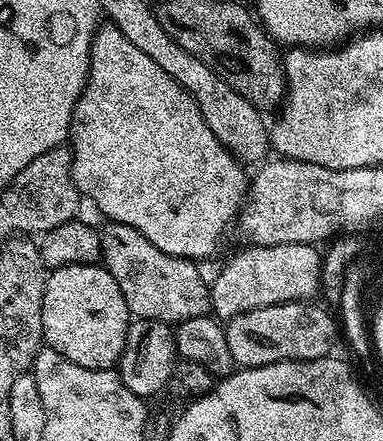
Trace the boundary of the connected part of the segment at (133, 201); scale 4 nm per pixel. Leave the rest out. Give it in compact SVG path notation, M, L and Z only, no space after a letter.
M109 22L103 23L94 33L94 41L90 47L90 73L86 79L84 90L74 107L68 147L72 153L70 158L72 178L79 193L85 199L87 196L106 215L107 221L115 224L127 224L132 226L132 230L140 230L140 234L144 234L144 238L148 238L148 242L152 242L152 246L164 250L164 254L169 256L203 262L202 260L208 259L209 256L216 255L230 224L232 228L237 221L248 195L248 172L247 176L245 172L247 169L218 141L216 134L212 134L212 130L208 130L194 97L185 92L167 72L160 70L160 66L156 66L156 62L152 62L152 58L148 58L148 54L136 50L136 46L132 46L132 42L128 42L128 38L124 38L124 34L120 34L116 25Z

